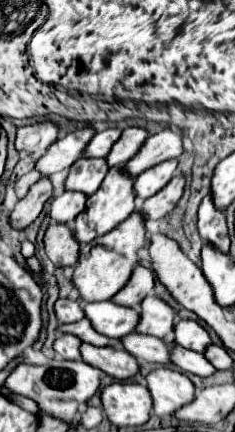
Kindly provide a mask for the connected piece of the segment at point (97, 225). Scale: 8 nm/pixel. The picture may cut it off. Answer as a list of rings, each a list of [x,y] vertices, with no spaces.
[[[116,166],[108,170],[108,176],[104,178],[104,184],[100,184],[100,188],[88,198],[84,212],[80,212],[76,216],[76,226],[74,226],[74,234],[78,238],[78,242],[88,244],[98,236],[104,236],[106,232],[110,232],[112,228],[116,228],[122,220],[126,220],[136,208],[134,208],[134,200],[136,200],[136,192],[134,192],[134,178],[128,176],[128,172],[124,172],[124,166]]]

